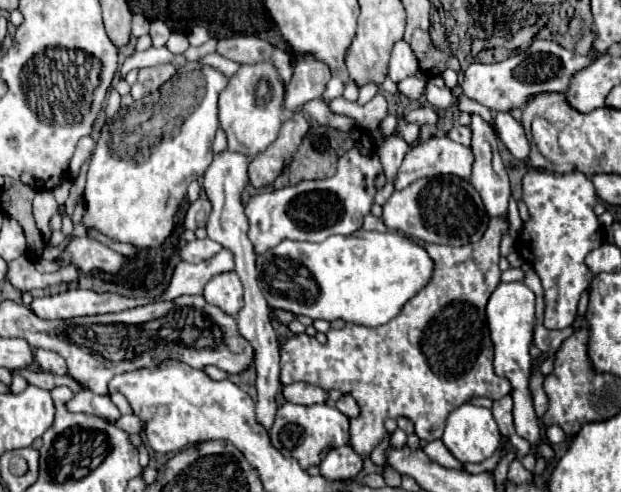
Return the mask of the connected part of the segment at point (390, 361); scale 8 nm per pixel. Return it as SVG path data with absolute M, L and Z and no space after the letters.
M492 217L484 237L474 245L450 247L450 245L426 245L426 241L418 241L410 237L416 245L422 245L434 261L434 271L430 281L406 301L402 311L388 321L386 325L366 327L356 323L346 323L342 329L328 331L328 343L320 345L316 337L308 337L306 333L296 335L286 341L280 349L280 383L312 383L322 389L338 389L346 395L352 395L362 413L356 419L350 419L350 445L362 457L370 455L372 449L386 435L384 419L386 417L408 417L416 425L416 435L426 441L434 441L442 437L442 429L446 427L446 417L466 403L472 397L490 397L502 399L510 393L510 381L498 377L492 367L494 345L488 335L486 323L486 303L496 285L500 283L500 241L504 233L508 233L506 217Z

